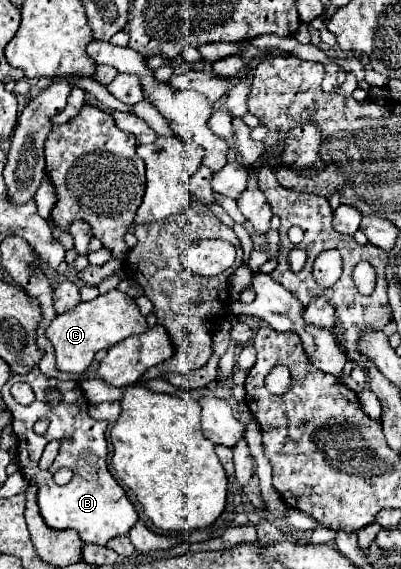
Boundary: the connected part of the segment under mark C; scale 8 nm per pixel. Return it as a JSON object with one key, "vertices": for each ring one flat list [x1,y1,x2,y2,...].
{"vertices":[[111,289,109,293,99,295,93,301,79,303,71,311,57,315,53,323,47,327,45,335,55,347,57,369,65,373,83,373,93,363,97,351,109,349,131,335,143,333,145,329,147,329,147,319,139,313,135,299,131,299,127,293]]}

